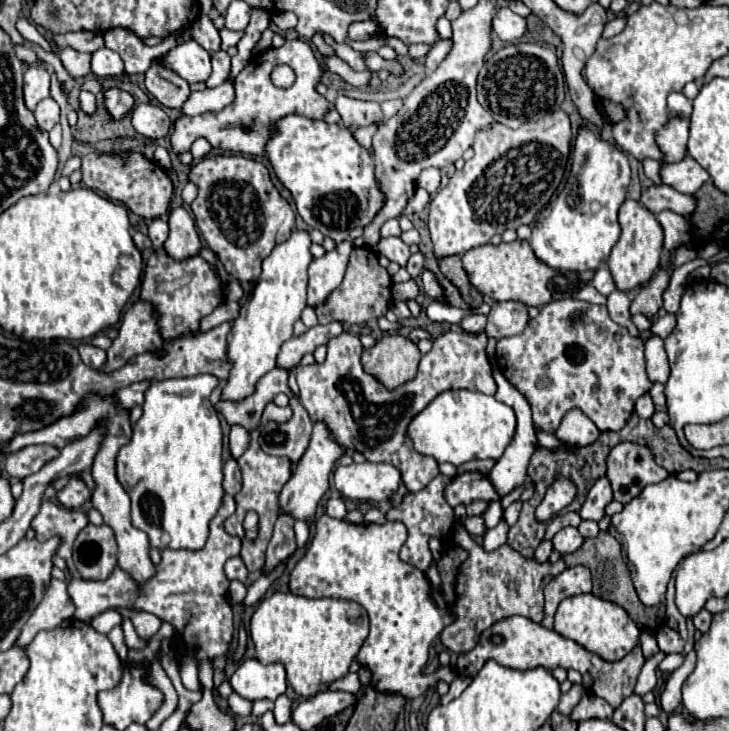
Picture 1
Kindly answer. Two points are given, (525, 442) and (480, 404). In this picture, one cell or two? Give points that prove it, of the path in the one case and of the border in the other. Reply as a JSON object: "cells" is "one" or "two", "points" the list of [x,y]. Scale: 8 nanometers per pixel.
{"cells":"two","points":[[495,396],[497,401],[510,405],[517,418],[513,442],[508,446],[508,449],[505,449],[503,456],[495,461]]}

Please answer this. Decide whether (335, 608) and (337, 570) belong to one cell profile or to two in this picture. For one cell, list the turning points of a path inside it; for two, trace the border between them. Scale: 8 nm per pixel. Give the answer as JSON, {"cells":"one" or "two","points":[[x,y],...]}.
{"cells":"two","points":[[289,591],[293,595],[300,595],[309,599],[333,598],[356,601],[365,609],[369,616],[370,631],[361,650],[357,653],[356,659]]}

